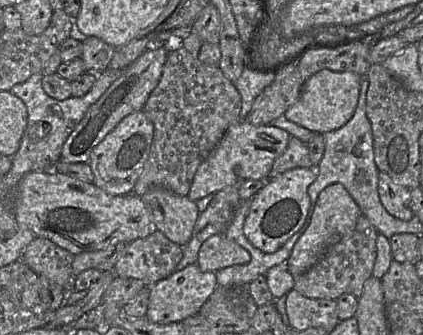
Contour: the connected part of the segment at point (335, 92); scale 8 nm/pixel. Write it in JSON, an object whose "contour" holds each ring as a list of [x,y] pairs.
{"contour":[[[318,71],[303,84],[298,100],[284,116],[315,133],[326,133],[344,126],[354,115],[360,93],[361,76],[353,72]]]}

